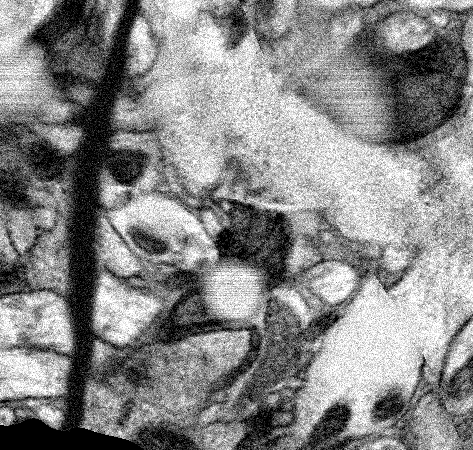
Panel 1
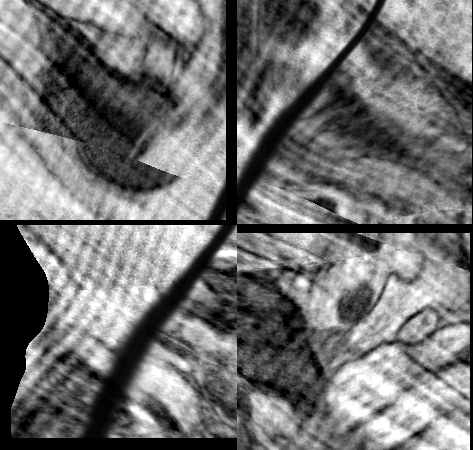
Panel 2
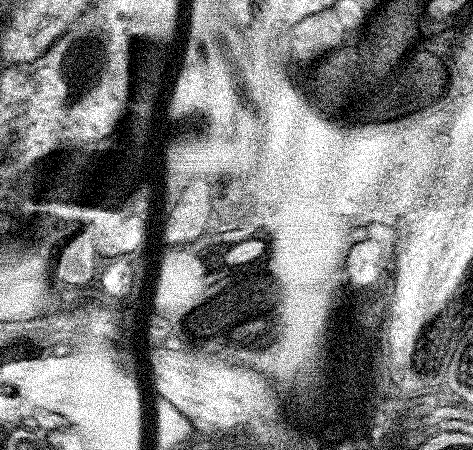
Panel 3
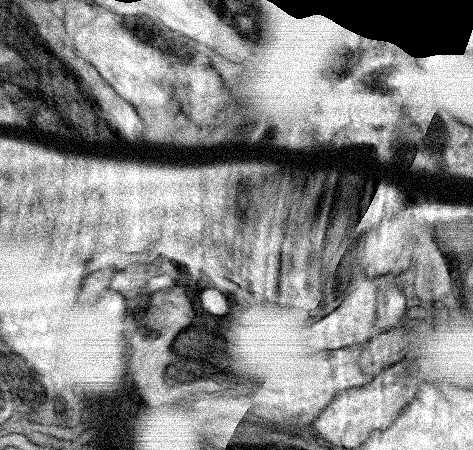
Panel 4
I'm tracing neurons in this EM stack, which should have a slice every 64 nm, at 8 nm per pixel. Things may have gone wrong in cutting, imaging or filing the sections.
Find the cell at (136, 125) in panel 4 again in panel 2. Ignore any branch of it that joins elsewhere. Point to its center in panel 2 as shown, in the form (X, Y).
(126, 56)

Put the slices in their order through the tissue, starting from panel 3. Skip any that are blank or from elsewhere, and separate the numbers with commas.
3, 4, 2, 1

